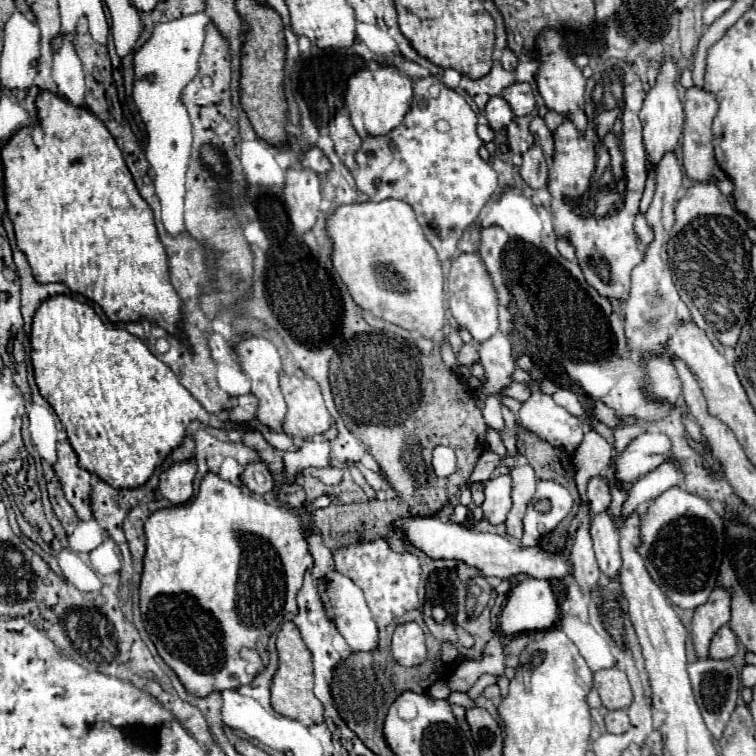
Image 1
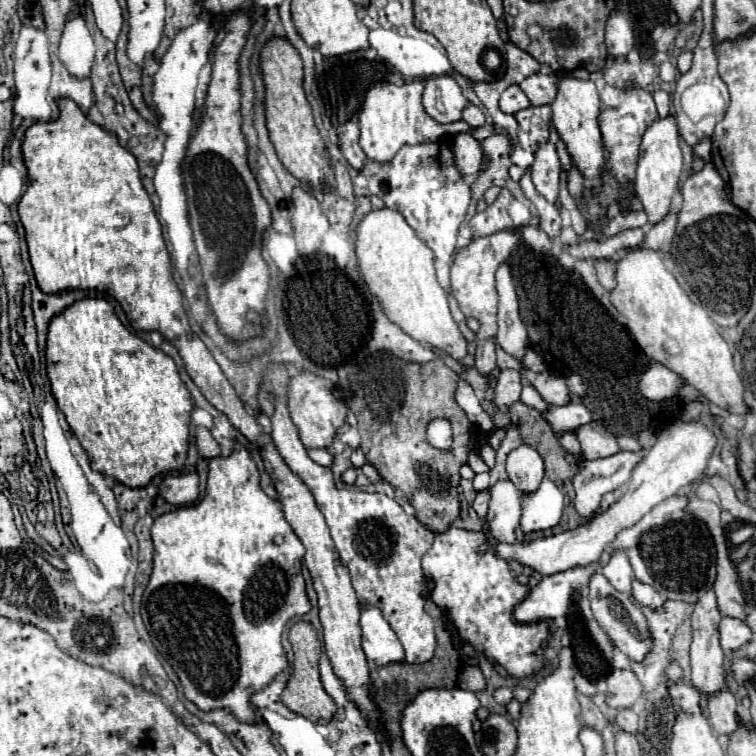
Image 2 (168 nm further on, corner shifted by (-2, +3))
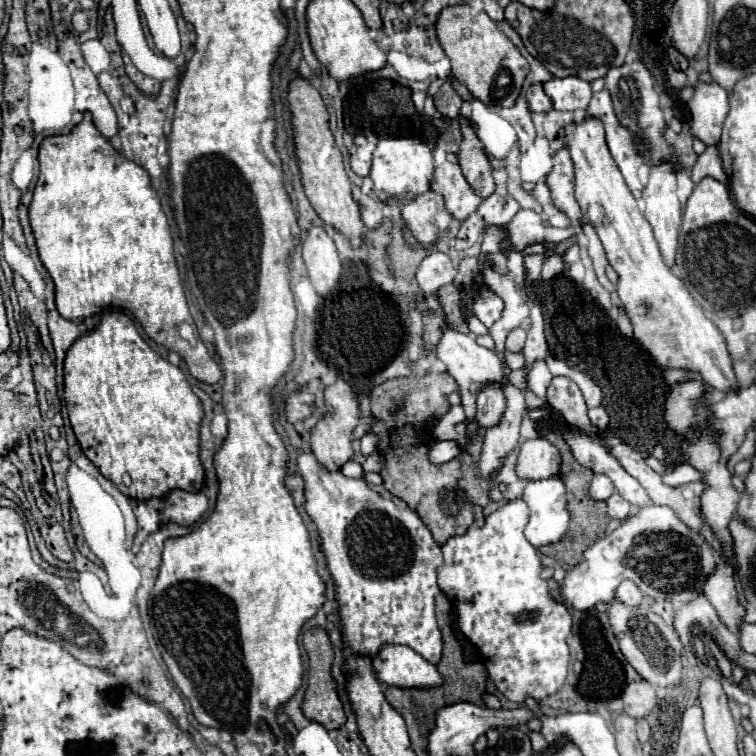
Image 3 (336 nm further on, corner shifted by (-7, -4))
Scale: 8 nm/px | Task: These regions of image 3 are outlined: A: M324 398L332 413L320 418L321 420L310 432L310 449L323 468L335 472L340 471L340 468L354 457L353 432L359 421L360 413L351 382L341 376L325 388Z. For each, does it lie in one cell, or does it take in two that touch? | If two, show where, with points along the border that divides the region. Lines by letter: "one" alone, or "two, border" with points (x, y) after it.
A: one

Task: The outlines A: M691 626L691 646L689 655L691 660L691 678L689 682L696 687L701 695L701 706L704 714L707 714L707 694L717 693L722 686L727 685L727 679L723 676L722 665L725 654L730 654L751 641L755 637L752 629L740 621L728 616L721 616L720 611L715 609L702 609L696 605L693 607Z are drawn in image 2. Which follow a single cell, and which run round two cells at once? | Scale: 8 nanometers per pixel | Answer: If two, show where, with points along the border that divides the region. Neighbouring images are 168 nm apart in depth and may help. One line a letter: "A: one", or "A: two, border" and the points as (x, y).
A: two, border (722, 616), (718, 624), (718, 641), (721, 650), (725, 653)

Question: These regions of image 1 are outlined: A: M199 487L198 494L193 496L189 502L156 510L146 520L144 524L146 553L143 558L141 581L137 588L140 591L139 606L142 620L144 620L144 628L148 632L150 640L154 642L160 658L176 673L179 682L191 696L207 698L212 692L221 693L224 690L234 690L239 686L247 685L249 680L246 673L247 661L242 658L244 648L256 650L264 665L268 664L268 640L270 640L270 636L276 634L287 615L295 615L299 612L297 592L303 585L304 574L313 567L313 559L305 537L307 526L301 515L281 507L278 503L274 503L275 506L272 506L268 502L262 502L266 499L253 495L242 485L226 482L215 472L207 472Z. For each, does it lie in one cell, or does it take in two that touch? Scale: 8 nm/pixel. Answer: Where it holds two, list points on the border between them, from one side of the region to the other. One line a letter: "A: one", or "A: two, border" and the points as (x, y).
A: one

